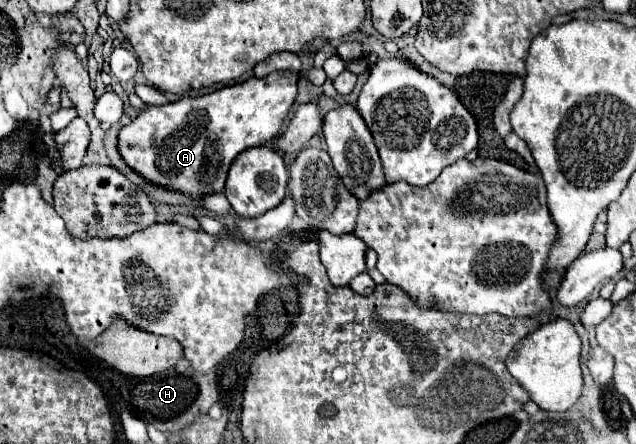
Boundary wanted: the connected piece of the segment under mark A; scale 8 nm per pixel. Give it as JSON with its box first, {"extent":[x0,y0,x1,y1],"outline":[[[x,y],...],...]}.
{"extent":[118,72,298,202],"outline":[[[272,72],[266,78],[250,78],[242,84],[226,86],[204,96],[182,96],[176,102],[162,106],[146,106],[136,120],[122,126],[118,132],[118,152],[128,168],[140,174],[146,182],[176,190],[190,196],[196,202],[224,190],[228,168],[232,160],[252,146],[270,146],[272,136],[278,136],[282,122],[294,104],[298,78],[290,72]]]}

